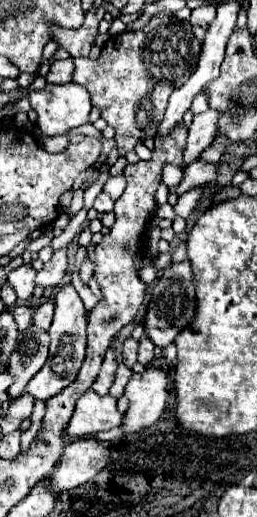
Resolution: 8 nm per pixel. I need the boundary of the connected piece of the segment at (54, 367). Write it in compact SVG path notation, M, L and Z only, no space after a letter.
M73 285L61 287L55 295L55 317L49 327L49 335L51 335L49 359L47 359L45 367L27 383L27 387L25 387L27 395L31 395L33 399L47 401L49 397L61 393L65 387L69 387L75 381L75 377L81 369L83 357L85 357L85 347L87 347L87 331L85 329L87 329L87 311L83 307L83 301L79 299Z

